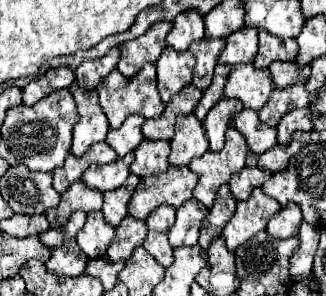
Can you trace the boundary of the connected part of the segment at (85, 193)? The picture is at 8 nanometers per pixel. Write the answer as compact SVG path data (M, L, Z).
M78 180L60 196L60 204L52 212L46 212L46 218L52 228L62 228L76 210L88 214L100 208L102 208L102 194L86 188L84 182Z

